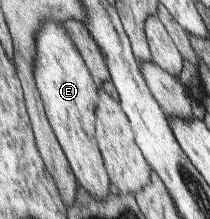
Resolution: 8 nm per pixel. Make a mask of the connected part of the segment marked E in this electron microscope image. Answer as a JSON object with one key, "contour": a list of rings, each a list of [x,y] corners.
{"contour":[[[47,20],[37,34],[35,80],[51,126],[73,167],[78,184],[99,202],[109,194],[109,176],[103,166],[97,138],[97,109],[101,87],[64,24]]]}

